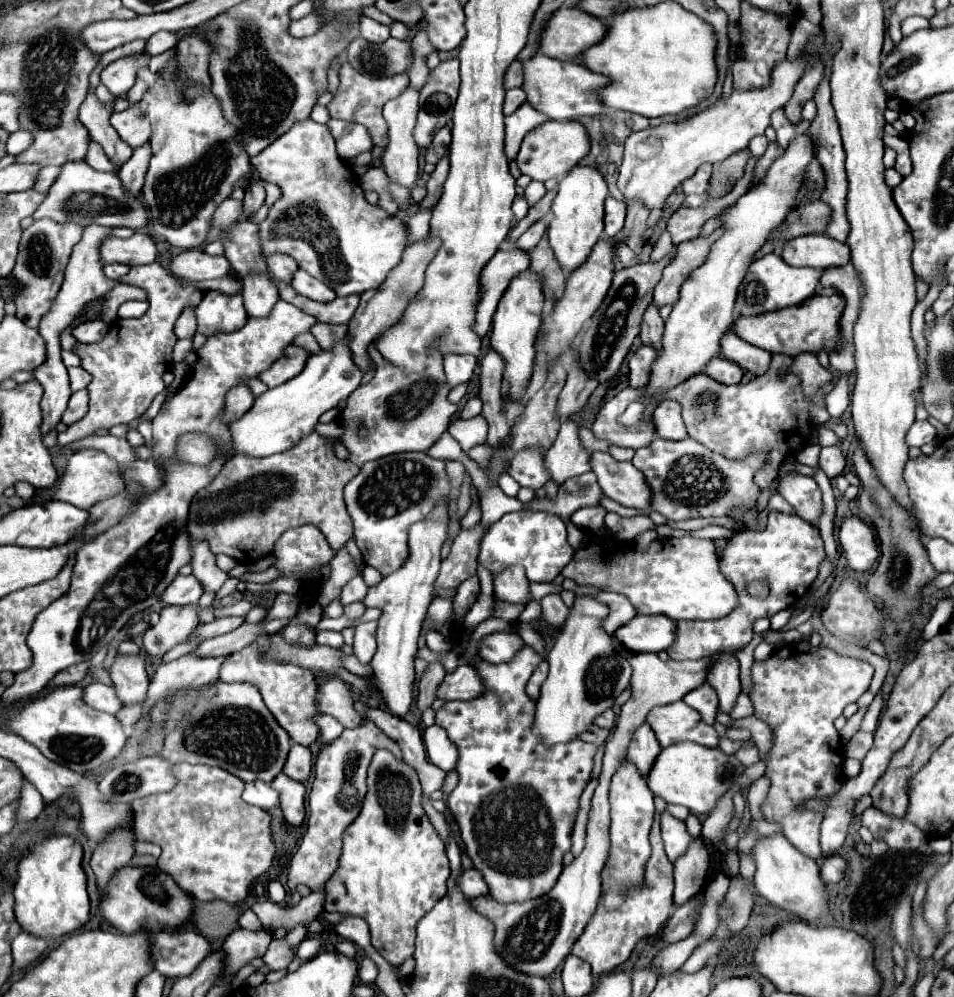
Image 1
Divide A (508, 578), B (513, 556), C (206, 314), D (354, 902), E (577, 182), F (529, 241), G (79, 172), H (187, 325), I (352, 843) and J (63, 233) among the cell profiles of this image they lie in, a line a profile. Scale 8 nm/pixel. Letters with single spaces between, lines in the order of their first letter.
A
B
C
D I
E
F
G
H
J

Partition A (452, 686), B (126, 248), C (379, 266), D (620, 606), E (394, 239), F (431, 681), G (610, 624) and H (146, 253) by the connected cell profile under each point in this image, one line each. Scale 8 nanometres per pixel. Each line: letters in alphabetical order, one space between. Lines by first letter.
A
B H
C E
D G
F

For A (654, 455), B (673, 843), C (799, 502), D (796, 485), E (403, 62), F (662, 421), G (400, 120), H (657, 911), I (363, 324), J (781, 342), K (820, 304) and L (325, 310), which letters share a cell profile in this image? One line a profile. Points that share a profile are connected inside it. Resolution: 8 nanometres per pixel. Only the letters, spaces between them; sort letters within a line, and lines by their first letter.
A
B
C D
E
F
G
H
I
J K
L

